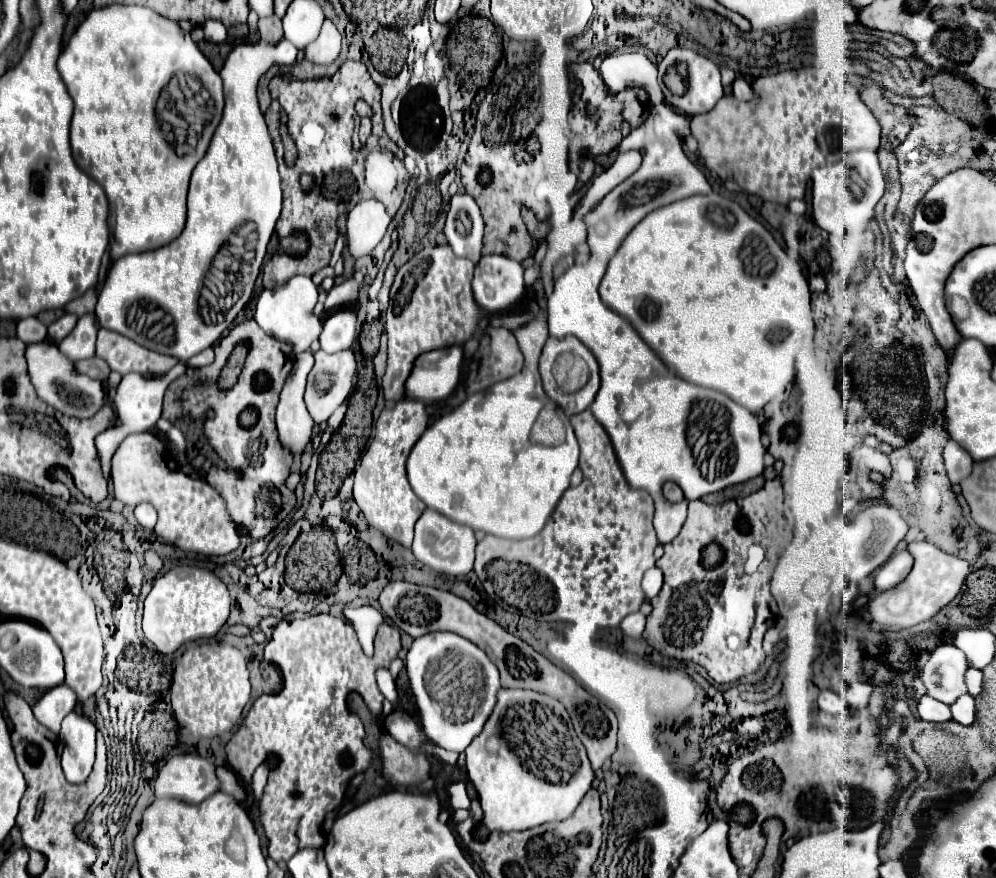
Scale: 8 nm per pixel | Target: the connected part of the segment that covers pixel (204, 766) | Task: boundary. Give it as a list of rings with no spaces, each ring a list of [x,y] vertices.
[[[200,754],[172,756],[154,782],[156,798],[174,798],[186,804],[200,804],[212,792],[220,792],[216,766]]]

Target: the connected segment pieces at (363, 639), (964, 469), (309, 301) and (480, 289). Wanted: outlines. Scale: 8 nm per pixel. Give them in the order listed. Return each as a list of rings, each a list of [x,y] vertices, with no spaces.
[[[360,606],[360,608],[344,608],[344,616],[354,626],[358,640],[362,644],[362,650],[370,656],[372,654],[372,642],[376,636],[378,626],[384,622],[380,610],[372,606]]]
[[[948,440],[946,448],[944,448],[944,464],[946,464],[946,470],[948,470],[950,482],[960,484],[966,476],[970,476],[974,460],[954,440]]]
[[[294,276],[286,284],[276,286],[272,290],[264,290],[260,294],[254,320],[268,336],[280,342],[288,342],[294,348],[294,352],[304,352],[322,332],[322,322],[314,314],[316,300],[318,300],[318,288],[314,286],[314,282],[308,276]]]
[[[482,256],[472,280],[474,298],[490,312],[502,312],[524,294],[524,268],[508,256]]]

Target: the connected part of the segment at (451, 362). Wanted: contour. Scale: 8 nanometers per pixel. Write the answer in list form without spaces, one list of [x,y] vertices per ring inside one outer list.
[[[456,346],[448,350],[430,352],[420,358],[418,364],[422,366],[414,368],[406,382],[406,396],[422,402],[442,400],[454,390],[460,378],[462,348]]]

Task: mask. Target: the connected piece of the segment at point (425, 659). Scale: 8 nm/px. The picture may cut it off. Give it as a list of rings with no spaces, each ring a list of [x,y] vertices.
[[[430,632],[414,640],[406,654],[410,690],[416,700],[420,724],[440,748],[464,754],[468,744],[482,732],[500,690],[498,668],[486,652],[454,632]]]

